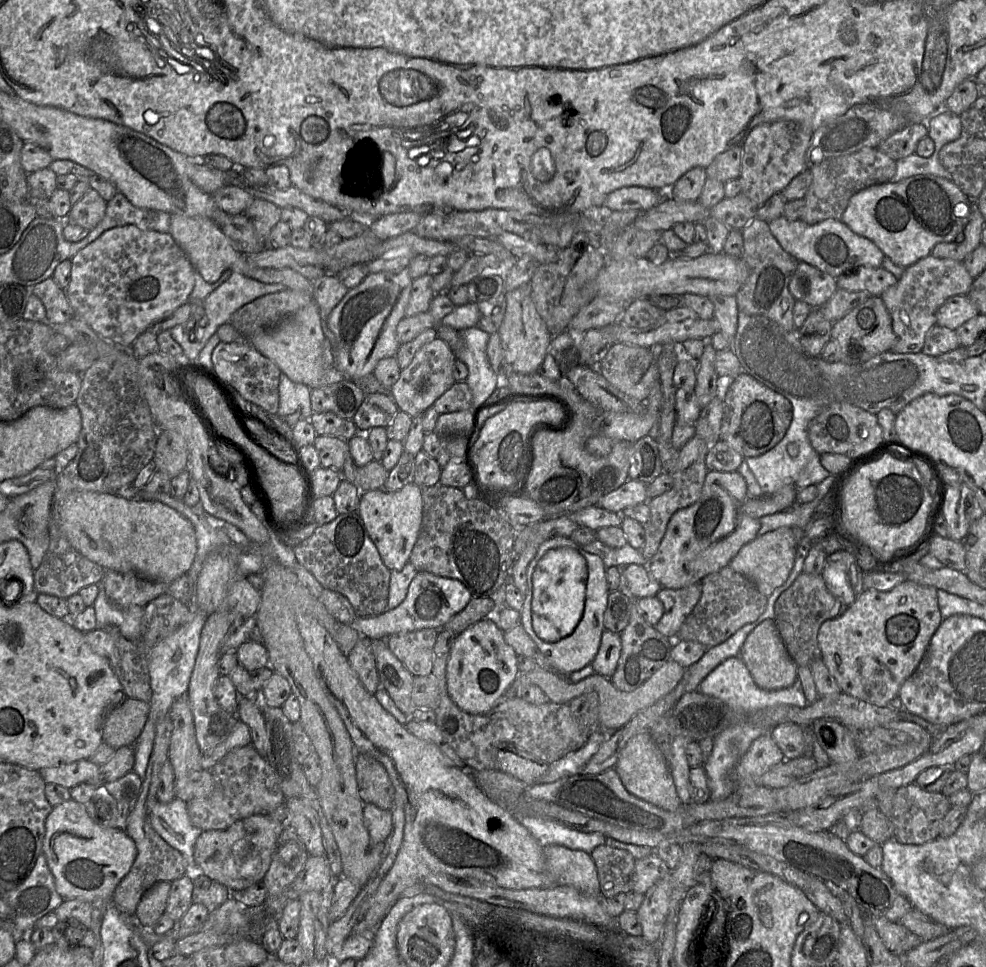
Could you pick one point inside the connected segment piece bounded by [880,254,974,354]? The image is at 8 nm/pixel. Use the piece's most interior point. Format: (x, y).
(912, 303)

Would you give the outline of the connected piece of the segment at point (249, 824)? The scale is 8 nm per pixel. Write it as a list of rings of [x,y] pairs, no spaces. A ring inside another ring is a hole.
[[[256,814],[235,821],[224,830],[203,831],[194,846],[198,872],[218,881],[231,891],[245,889],[266,875],[276,844],[287,824],[267,815]]]

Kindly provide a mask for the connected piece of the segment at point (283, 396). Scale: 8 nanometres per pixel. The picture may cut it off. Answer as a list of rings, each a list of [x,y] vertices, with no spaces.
[[[281,371],[278,416],[285,417],[299,412],[300,419],[309,420],[313,414],[310,397],[311,389],[309,387],[294,383]]]

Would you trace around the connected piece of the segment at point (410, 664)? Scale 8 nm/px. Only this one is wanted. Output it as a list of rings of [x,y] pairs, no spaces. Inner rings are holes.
[[[439,629],[400,632],[387,638],[391,652],[416,676],[427,676],[433,667],[433,650]]]

